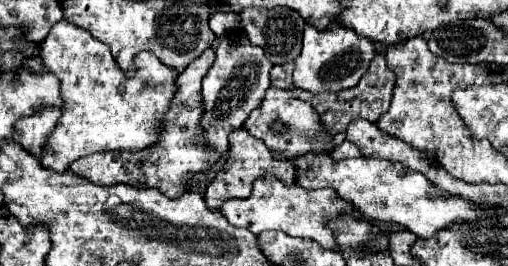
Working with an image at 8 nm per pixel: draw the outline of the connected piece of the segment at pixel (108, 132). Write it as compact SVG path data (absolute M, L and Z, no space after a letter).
M60 20L52 26L48 32L42 48L40 48L42 64L48 72L52 72L62 82L62 98L66 100L66 108L62 108L62 118L58 128L48 138L48 154L40 160L44 168L50 168L54 172L66 172L70 164L82 156L94 154L94 152L106 152L106 150L126 150L126 152L140 152L158 142L158 136L164 128L164 116L170 110L170 104L176 96L176 78L178 72L158 60L154 52L138 52L134 58L136 74L128 76L122 72L114 56L110 54L110 48L96 38L88 34L88 30L82 30L80 26L74 26L66 20Z

